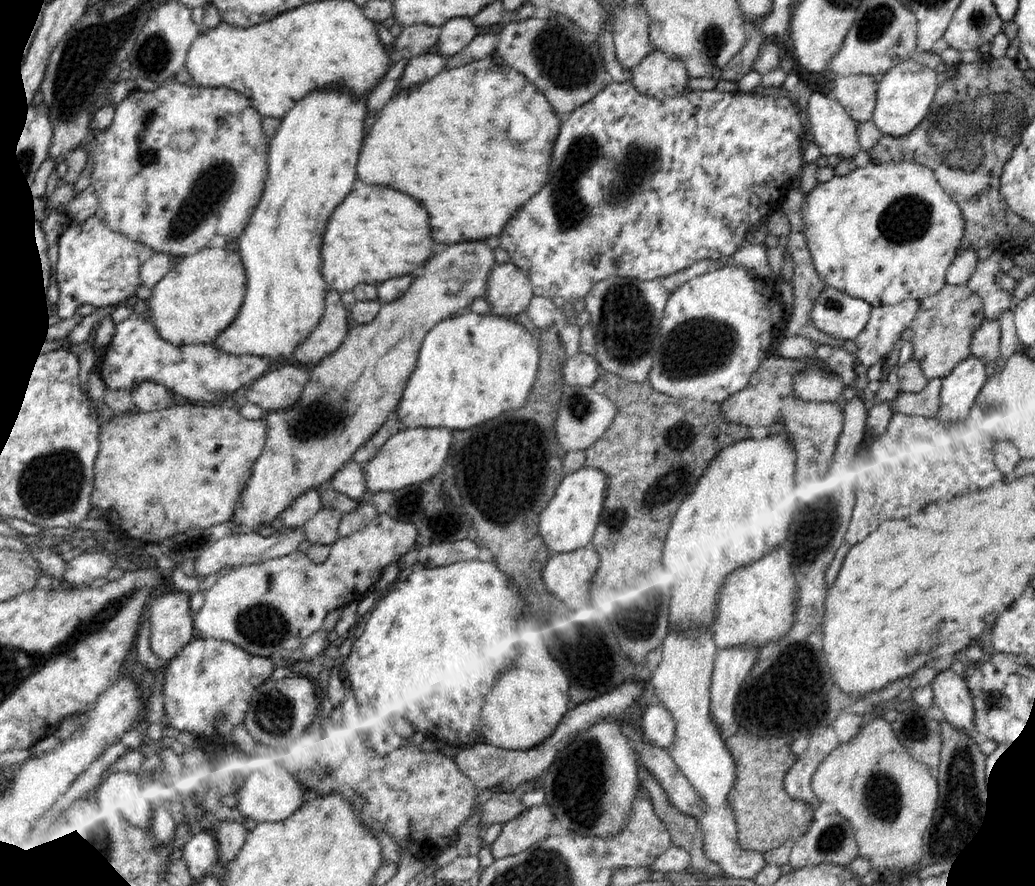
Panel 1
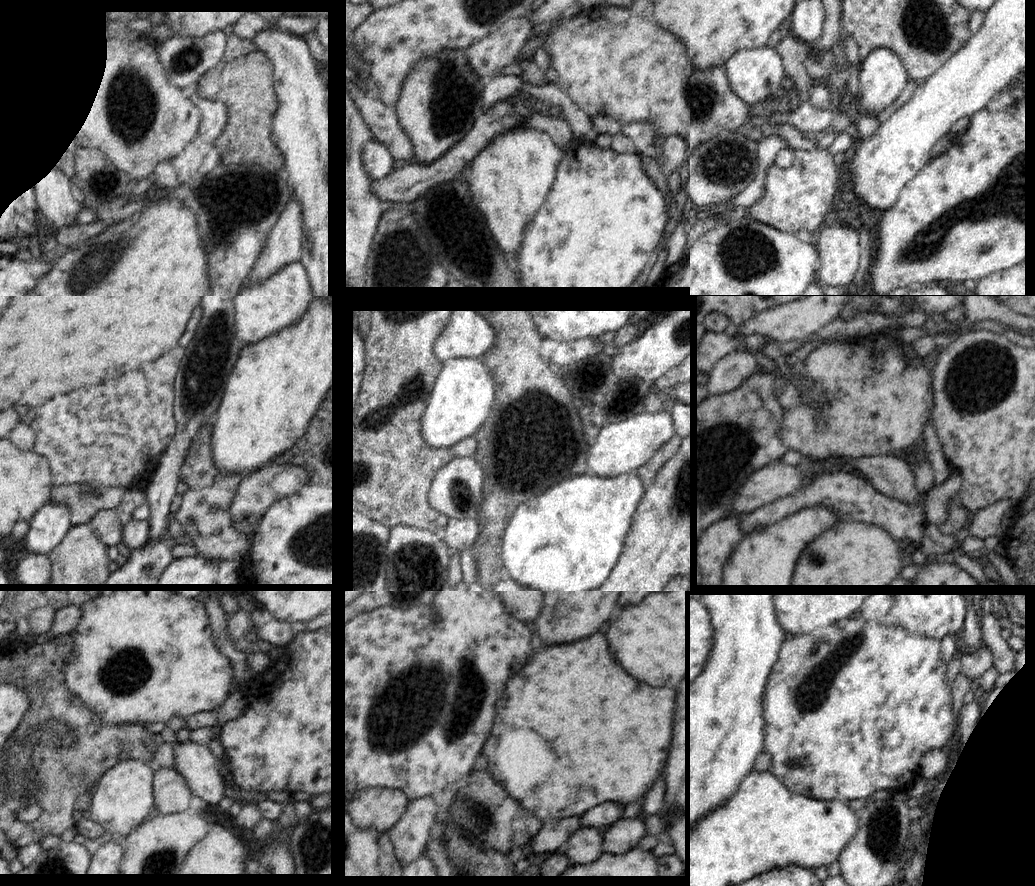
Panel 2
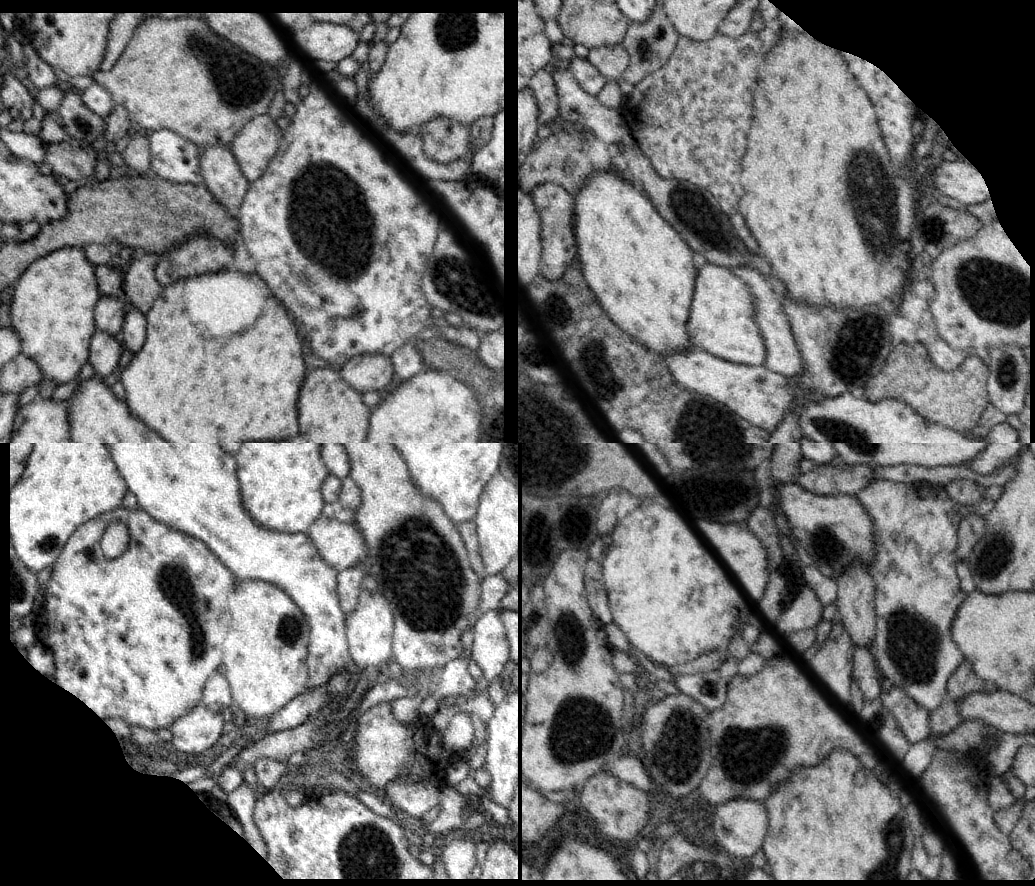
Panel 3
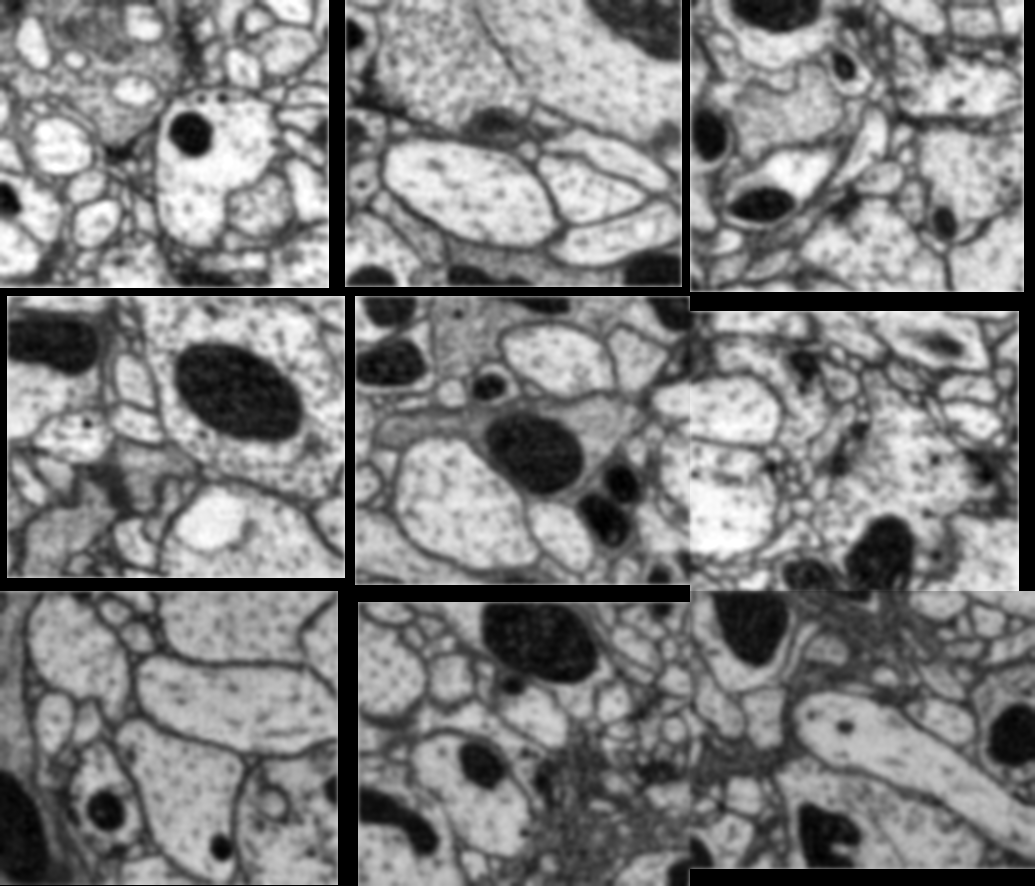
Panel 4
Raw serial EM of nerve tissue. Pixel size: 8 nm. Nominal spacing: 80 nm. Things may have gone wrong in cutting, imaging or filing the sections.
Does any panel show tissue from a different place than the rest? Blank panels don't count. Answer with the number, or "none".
none

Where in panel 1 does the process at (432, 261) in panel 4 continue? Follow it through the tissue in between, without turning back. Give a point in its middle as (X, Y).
(813, 428)

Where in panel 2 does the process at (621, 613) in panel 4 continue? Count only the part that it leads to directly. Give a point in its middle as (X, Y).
(714, 345)

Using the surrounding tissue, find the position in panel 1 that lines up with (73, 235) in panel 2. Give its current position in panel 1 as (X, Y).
(943, 677)

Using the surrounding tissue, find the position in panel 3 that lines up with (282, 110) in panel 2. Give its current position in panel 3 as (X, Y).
(913, 420)

